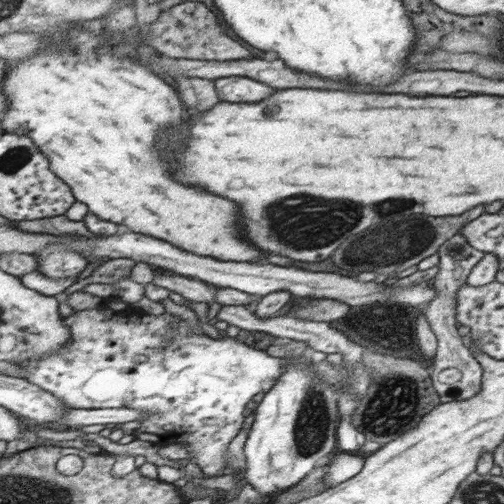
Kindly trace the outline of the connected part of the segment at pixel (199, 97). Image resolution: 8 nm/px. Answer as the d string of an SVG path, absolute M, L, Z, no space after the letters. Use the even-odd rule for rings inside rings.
M178 77L178 90L182 90L182 100L186 100L186 106L196 110L208 110L218 102L215 84L213 80L198 77Z

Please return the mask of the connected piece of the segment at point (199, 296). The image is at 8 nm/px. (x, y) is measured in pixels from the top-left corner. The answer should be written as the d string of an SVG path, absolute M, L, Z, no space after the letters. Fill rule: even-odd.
M157 270L152 283L177 292L189 301L206 303L215 301L214 286L198 279Z

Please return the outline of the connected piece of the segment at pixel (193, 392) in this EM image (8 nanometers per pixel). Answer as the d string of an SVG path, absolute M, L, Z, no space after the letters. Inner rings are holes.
M106 305L103 309L74 311L64 321L70 331L69 343L59 353L19 362L24 379L52 393L70 409L128 408L150 413L133 432L135 438L159 447L186 445L192 457L189 462L202 468L204 476L223 475L222 454L244 424L244 406L254 394L272 390L287 365L285 358L268 356L266 351L254 350L235 337L221 335L214 339L204 333L196 334L186 320L166 312L152 315L129 308L123 313ZM173 322L175 329L171 332L169 326Z

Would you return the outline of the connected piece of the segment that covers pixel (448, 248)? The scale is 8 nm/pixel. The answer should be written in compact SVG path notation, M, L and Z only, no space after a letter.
M458 233L445 240L441 248L437 250L437 254L440 269L432 280L433 287L437 290L437 297L434 297L423 311L437 338L437 353L433 359L431 371L441 372L439 380L442 384L434 384L434 389L440 396L440 403L462 402L480 394L483 368L469 349L468 341L458 333L456 327L457 292L463 284L467 284L470 271L477 262L483 259L485 252L470 246L466 239Z

